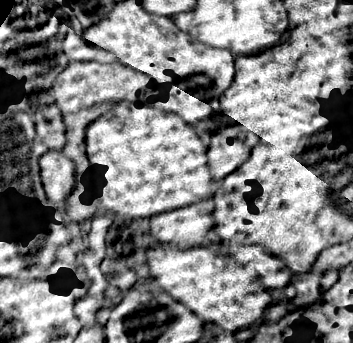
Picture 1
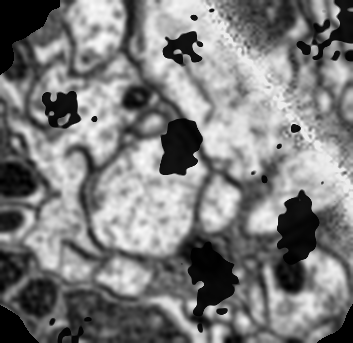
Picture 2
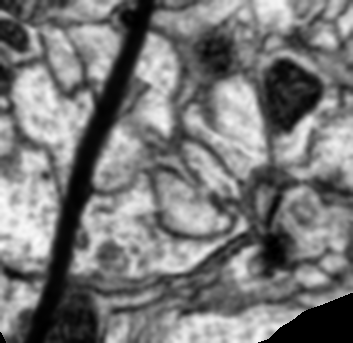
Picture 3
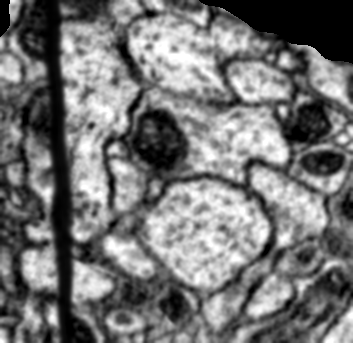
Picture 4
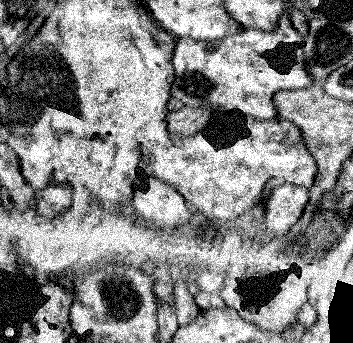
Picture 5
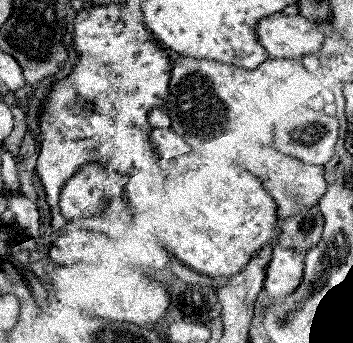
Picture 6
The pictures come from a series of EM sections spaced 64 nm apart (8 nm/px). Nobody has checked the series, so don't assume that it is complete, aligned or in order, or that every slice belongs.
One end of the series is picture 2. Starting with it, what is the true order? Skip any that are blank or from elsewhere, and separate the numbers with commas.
2, 5, 1, 4, 6, 3

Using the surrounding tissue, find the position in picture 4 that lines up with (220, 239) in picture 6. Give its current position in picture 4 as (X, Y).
(216, 254)

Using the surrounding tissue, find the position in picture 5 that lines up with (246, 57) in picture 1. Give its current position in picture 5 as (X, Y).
(164, 34)

